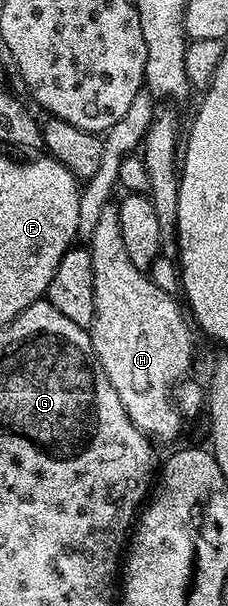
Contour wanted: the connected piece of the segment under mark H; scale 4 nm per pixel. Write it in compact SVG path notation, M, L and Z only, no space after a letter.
M117 205L103 208L95 231L88 239L88 249L92 256L96 296L94 322L88 327L92 348L132 424L155 443L170 442L184 425L172 395L189 375L186 373L194 358L191 323L188 320L186 323L177 300L128 260L124 236L120 236Z

